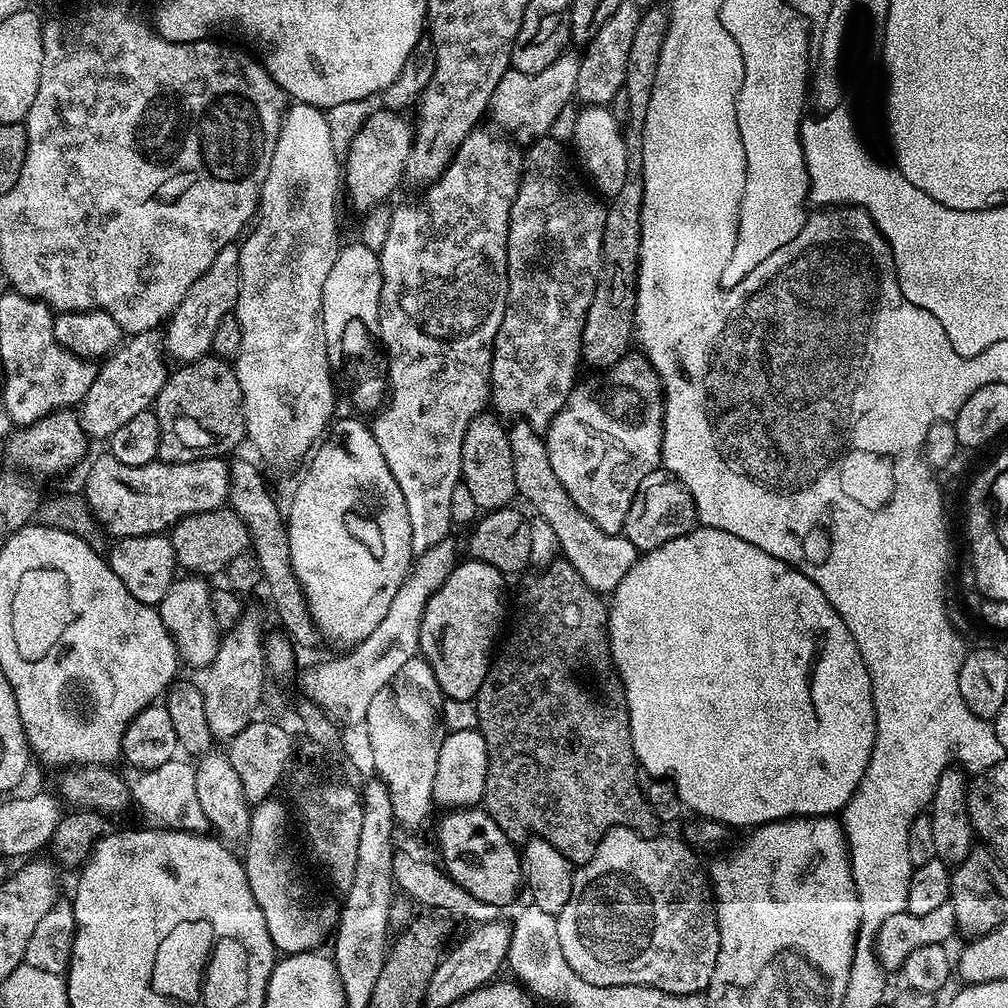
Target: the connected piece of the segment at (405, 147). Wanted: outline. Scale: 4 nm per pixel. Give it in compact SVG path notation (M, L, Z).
M396 110L373 111L347 146L342 160L342 184L354 207L365 214L385 203L388 195L405 179L404 167L410 158L414 124Z

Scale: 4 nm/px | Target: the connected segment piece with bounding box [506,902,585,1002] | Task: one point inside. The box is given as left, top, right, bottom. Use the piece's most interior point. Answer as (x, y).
(535, 956)

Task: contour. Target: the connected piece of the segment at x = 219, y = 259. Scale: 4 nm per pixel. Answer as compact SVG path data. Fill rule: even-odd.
M235 243L222 246L216 252L214 262L196 282L186 290L186 298L172 312L166 321L166 331L162 339L167 355L176 362L197 360L212 352L214 330L218 330L218 322L226 318L235 309L238 290L240 289L240 250Z

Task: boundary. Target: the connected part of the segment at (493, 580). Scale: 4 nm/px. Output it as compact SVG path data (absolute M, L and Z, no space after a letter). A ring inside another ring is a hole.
M468 558L465 561L465 564L460 562L453 567L446 582L442 582L442 586L428 600L420 627L419 655L423 656L424 661L434 670L434 678L445 697L471 701L486 678L494 645L502 632L500 619L504 616L504 580L506 580L506 576L505 573L481 560Z

